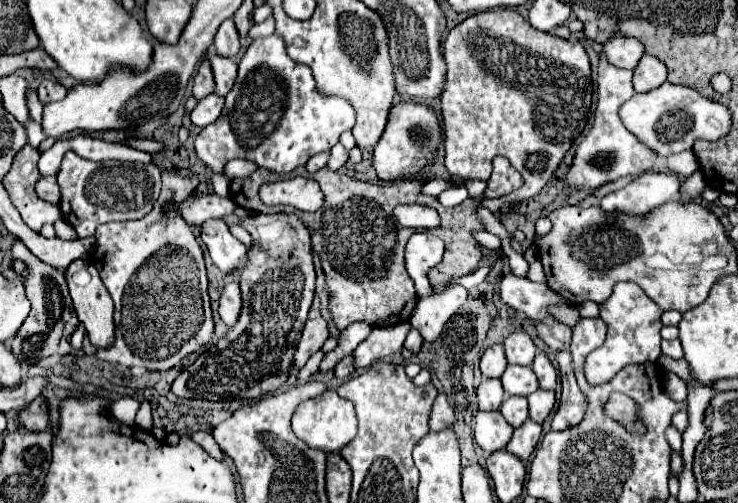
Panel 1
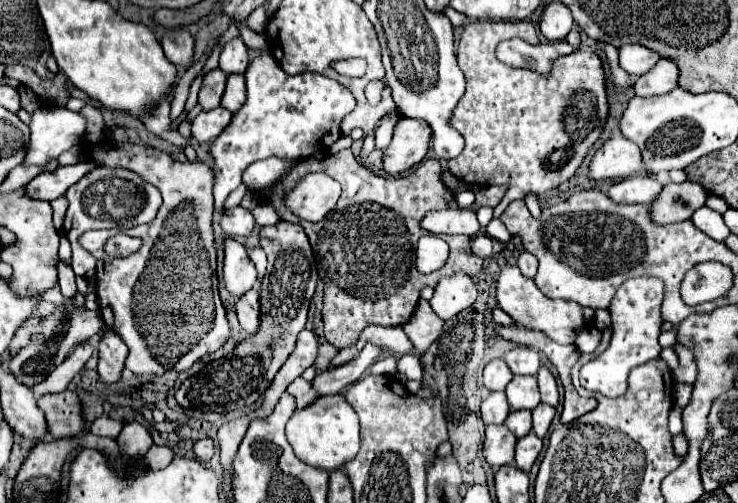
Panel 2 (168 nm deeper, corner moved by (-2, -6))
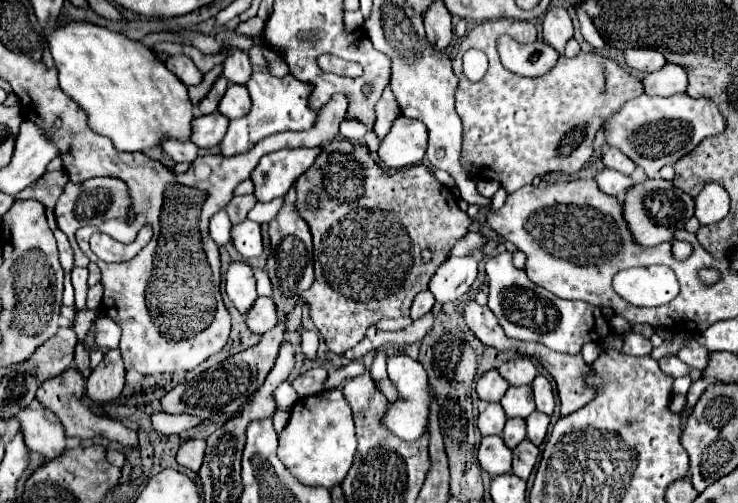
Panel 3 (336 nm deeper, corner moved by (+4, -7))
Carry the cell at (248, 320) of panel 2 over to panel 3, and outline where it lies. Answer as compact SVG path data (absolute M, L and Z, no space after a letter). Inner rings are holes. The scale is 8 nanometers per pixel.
M258 298L246 316L246 324L256 334L266 334L278 322L278 312L272 298Z

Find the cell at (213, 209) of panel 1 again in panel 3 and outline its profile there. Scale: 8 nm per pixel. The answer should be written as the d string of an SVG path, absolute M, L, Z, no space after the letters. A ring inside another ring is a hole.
M242 222L232 226L232 238L234 238L234 246L236 250L244 256L244 258L258 258L264 250L262 246L262 234L260 234L260 224L256 222Z

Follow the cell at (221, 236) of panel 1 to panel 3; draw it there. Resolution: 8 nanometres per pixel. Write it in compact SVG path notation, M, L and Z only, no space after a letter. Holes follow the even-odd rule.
M232 262L226 274L226 292L240 314L248 314L252 304L256 302L256 280L252 268L242 262Z

